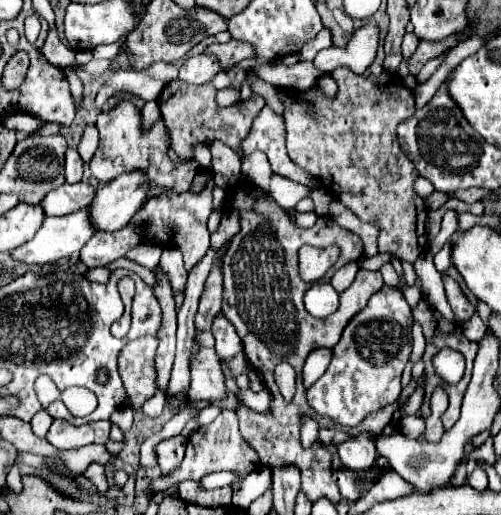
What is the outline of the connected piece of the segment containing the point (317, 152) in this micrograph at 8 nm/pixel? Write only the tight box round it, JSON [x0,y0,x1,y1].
[284,58,426,262]

